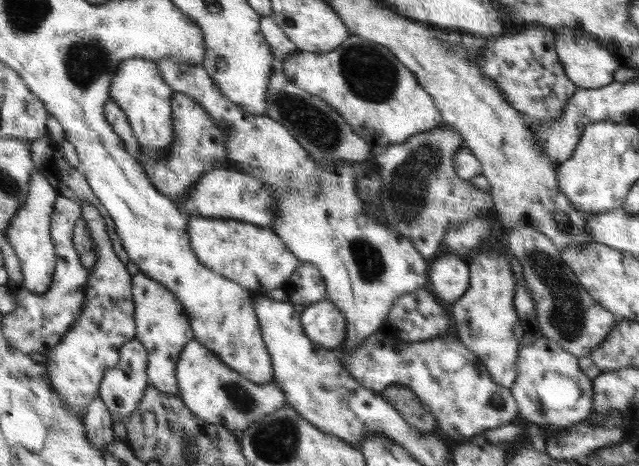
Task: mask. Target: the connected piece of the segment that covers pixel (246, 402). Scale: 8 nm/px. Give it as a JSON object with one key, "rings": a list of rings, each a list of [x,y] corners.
{"rings":[[[192,340],[180,353],[176,363],[179,396],[196,417],[220,425],[239,435],[252,423],[274,413],[286,404],[284,390],[278,382],[256,384],[225,364],[212,350],[199,341]]]}

